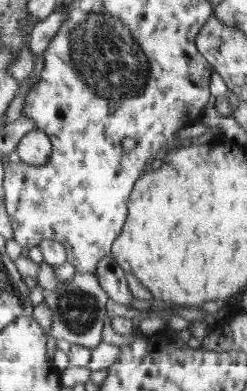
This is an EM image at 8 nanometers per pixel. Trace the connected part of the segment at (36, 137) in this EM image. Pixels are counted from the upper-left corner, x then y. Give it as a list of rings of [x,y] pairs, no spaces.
[[[34,128],[22,137],[16,152],[24,163],[44,166],[53,155],[52,138],[46,131]]]

